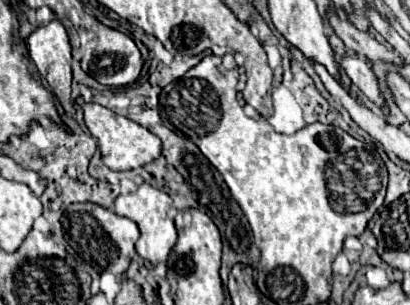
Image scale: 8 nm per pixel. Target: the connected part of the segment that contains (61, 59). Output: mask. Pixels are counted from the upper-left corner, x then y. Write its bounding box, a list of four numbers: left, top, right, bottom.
[27,20,75,116]

